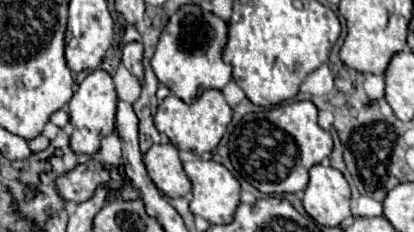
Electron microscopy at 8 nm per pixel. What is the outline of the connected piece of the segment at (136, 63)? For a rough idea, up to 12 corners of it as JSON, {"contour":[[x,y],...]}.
{"contour":[[140,42],[128,44],[122,50],[122,64],[142,84],[144,68]]}

